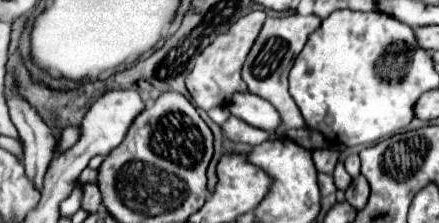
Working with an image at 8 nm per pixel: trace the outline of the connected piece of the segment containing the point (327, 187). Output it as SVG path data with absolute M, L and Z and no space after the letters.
M319 174L319 190L321 190L321 198L333 194L337 188L333 184L333 176L327 176L327 174Z

